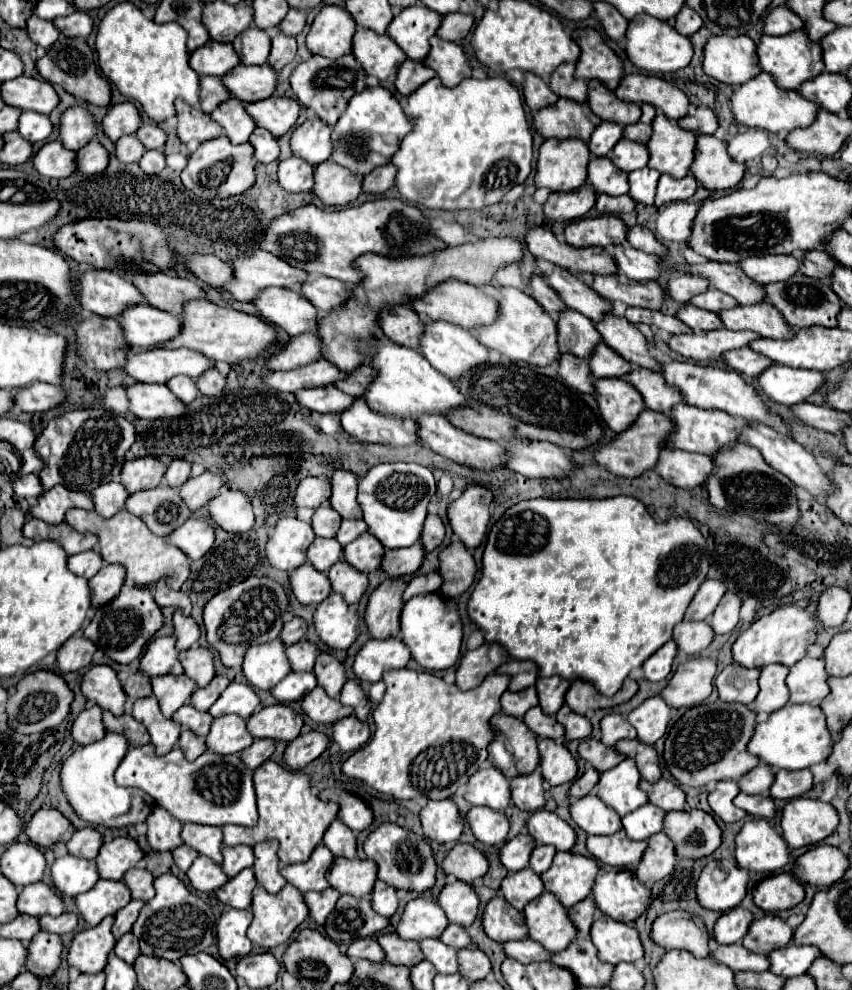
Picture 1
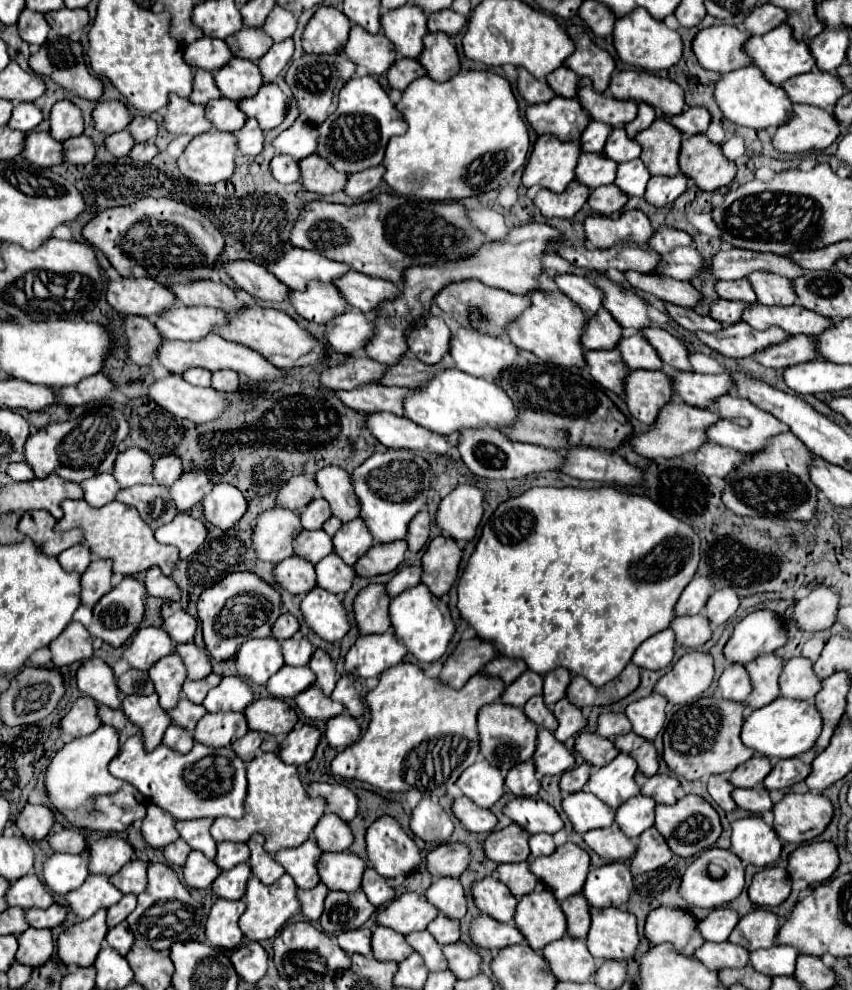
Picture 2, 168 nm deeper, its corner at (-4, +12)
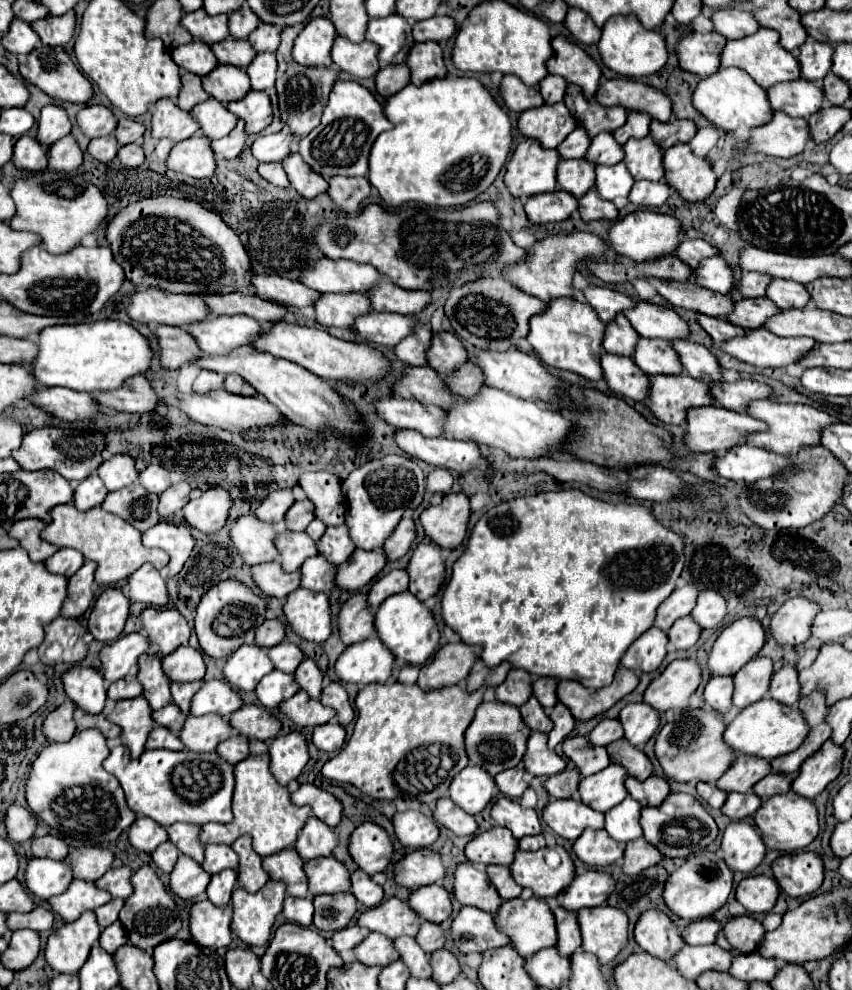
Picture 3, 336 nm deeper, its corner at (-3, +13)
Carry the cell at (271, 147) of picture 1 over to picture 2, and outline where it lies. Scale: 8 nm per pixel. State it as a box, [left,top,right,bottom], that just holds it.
[235,118,265,156]

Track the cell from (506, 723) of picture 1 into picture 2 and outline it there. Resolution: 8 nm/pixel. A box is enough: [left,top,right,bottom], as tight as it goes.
[479,702,537,772]

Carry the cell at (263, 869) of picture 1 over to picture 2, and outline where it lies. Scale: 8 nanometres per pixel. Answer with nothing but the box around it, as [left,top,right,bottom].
[249,834,285,884]

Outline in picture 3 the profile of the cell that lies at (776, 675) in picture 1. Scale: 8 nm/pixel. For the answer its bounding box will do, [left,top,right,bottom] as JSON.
[732,657,772,709]

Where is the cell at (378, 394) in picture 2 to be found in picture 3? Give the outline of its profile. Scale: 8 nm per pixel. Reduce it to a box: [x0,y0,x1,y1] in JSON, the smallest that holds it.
[376,397,444,437]

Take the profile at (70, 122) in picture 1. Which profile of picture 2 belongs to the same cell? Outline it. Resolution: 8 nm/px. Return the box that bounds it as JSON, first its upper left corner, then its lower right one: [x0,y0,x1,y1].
[51,100,85,142]

